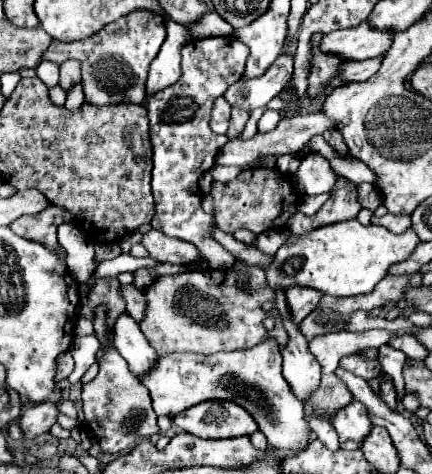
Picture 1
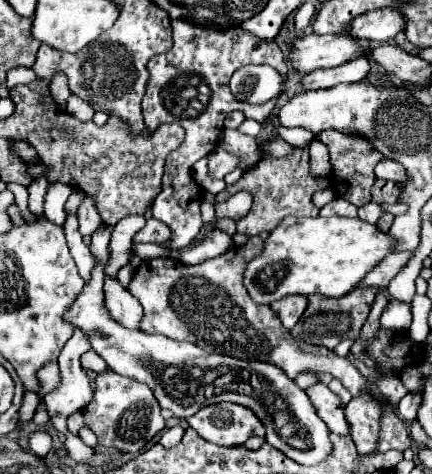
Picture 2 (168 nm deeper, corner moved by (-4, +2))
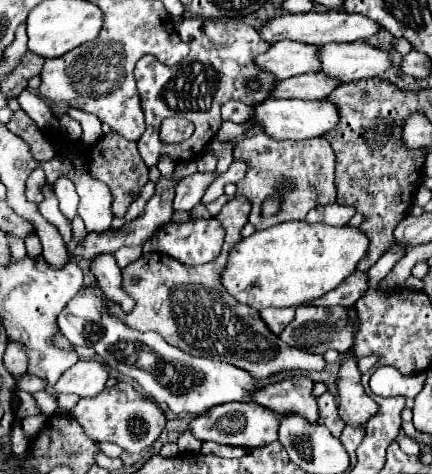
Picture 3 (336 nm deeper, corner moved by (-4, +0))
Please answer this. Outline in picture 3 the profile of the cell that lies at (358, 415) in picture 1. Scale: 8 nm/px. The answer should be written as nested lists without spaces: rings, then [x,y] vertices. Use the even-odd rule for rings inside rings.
[[[289,377],[263,387],[255,401],[275,413],[297,413],[307,421],[319,419],[317,397],[313,397],[313,381],[309,377]]]

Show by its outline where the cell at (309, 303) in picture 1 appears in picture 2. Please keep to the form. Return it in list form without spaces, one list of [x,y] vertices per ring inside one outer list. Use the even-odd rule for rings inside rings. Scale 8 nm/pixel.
[[[285,297],[283,301],[275,301],[271,305],[273,313],[281,319],[281,325],[285,329],[291,329],[299,321],[305,307],[307,307],[307,297]]]

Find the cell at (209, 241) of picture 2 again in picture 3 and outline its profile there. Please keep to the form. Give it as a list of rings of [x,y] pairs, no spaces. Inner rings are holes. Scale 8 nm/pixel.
[[[191,219],[185,223],[167,223],[161,227],[153,241],[159,253],[165,253],[185,265],[203,265],[219,257],[223,247],[223,225],[213,219]]]

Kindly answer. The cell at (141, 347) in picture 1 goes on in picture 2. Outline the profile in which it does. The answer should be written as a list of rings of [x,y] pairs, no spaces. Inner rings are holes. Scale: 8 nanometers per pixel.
[[[117,277],[105,279],[105,305],[111,317],[115,317],[115,321],[119,321],[123,327],[139,329],[139,317],[143,315],[143,309]]]

